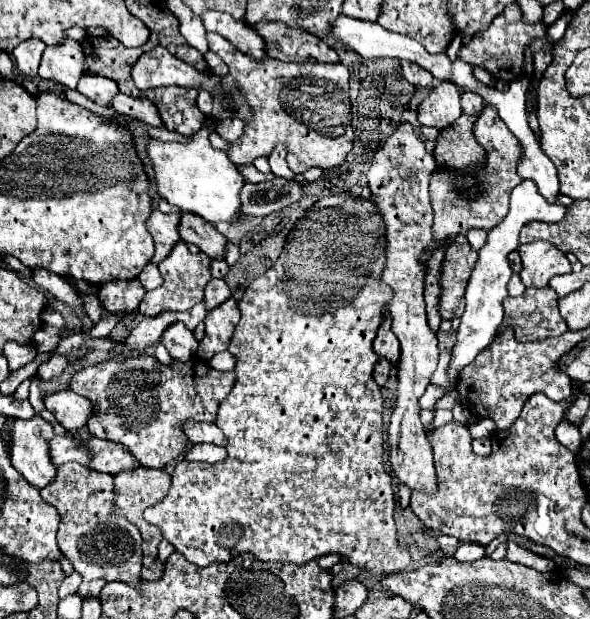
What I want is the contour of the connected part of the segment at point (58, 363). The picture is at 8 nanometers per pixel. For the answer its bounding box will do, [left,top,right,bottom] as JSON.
[39,355,67,379]

